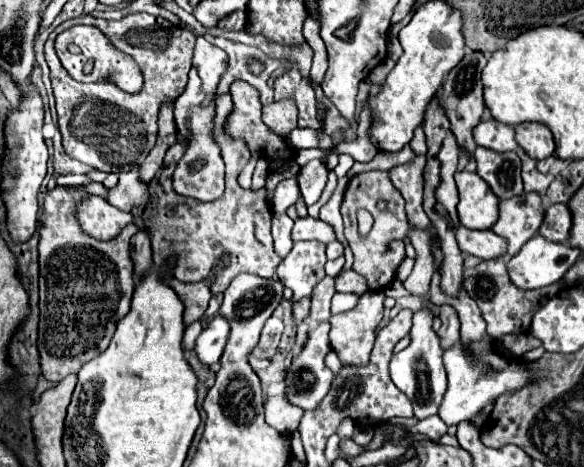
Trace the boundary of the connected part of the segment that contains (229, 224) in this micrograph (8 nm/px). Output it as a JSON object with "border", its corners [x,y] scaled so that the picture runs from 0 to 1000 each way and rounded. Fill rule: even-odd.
{"border":[[[384,201],[370,210],[370,304],[384,321],[384,347],[387,347],[387,411],[377,428],[366,433],[332,433],[318,420],[301,420],[295,411],[295,368],[305,351],[305,338],[315,325],[315,304],[301,304],[295,317],[288,317],[281,355],[267,373],[264,385],[253,390],[253,415],[257,428],[247,450],[247,480],[257,501],[260,522],[260,552],[264,570],[281,570],[291,548],[301,548],[301,574],[295,574],[295,591],[308,604],[346,604],[356,600],[366,570],[377,561],[380,548],[390,548],[394,561],[377,582],[366,587],[360,600],[360,625],[377,630],[390,617],[394,600],[411,582],[432,582],[449,595],[469,595],[473,574],[483,561],[483,552],[469,540],[466,501],[462,501],[462,471],[466,450],[455,433],[455,407],[445,407],[435,415],[435,407],[418,407],[408,398],[404,381],[414,364],[414,355],[425,351],[421,317],[411,300],[387,296],[384,266],[390,248],[397,244],[397,206]],[[445,488],[445,514],[438,505],[438,493]]]}

